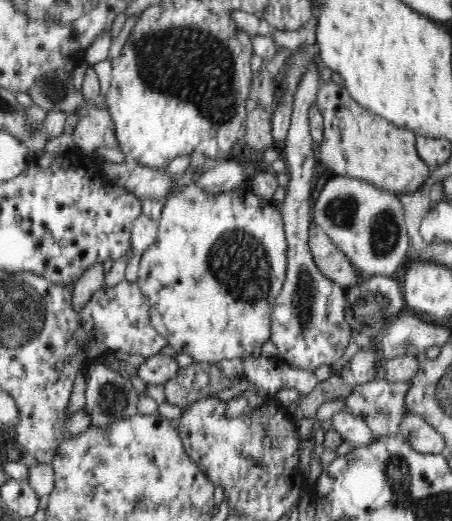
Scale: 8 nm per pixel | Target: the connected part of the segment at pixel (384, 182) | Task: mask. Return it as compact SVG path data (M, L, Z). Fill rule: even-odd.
M332 80L320 84L316 106L323 115L323 138L316 145L316 155L338 176L368 180L373 186L395 192L412 194L430 177L432 167L418 154L416 137L408 128L398 127L382 116L364 109L352 99L343 84Z

